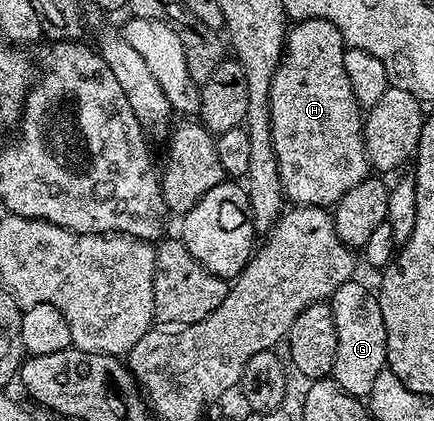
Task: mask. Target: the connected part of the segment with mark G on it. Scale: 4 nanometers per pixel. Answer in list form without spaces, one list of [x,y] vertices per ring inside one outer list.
[[[355,278],[347,280],[331,295],[329,301],[333,322],[337,322],[337,358],[333,378],[349,394],[367,398],[373,390],[377,374],[387,368],[387,339],[378,295],[357,281]]]

